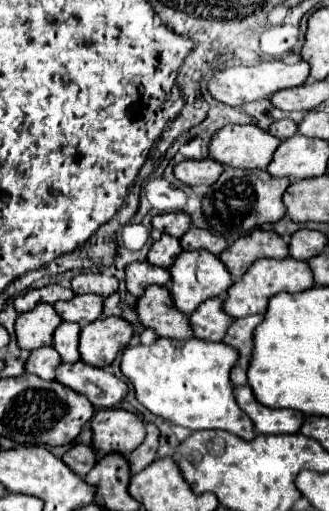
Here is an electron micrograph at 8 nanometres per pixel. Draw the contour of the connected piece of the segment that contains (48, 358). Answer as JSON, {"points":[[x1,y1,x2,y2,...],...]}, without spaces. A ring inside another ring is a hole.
{"points":[[40,347,34,349,26,361,26,371,34,373,42,379,54,379,56,367,62,363,62,359,58,357,58,351,54,351,52,347]]}

